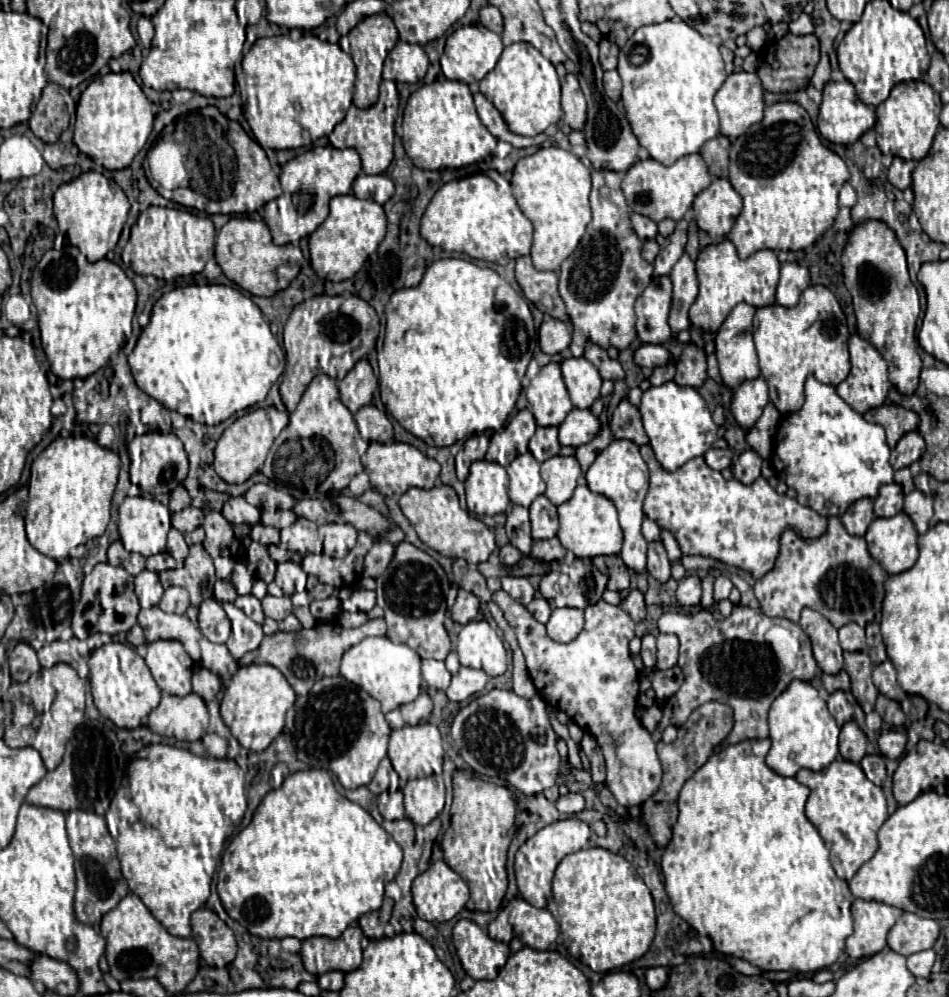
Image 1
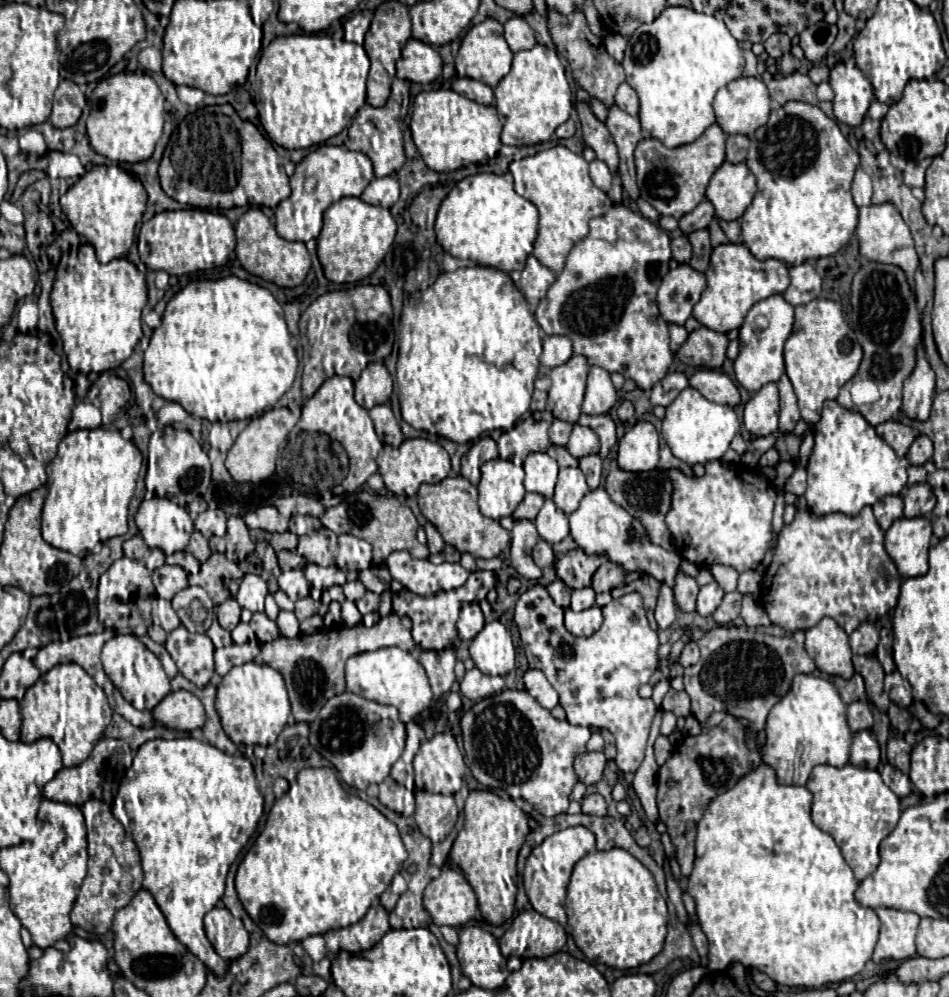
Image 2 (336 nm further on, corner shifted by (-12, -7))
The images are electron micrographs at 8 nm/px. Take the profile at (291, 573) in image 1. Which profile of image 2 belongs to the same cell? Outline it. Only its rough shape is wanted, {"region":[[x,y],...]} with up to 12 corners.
{"region":[[302,569],[284,571],[278,585],[292,601],[310,595]]}

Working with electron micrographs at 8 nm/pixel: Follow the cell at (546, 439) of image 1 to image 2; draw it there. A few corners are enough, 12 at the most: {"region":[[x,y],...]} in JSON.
{"region":[[554,419],[550,425],[550,441],[566,445],[572,423]]}

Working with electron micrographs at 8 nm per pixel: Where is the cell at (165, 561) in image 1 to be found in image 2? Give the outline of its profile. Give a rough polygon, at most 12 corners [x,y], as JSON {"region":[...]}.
{"region":[[188,551],[166,557],[168,565],[180,565],[190,575],[200,571],[200,563]]}

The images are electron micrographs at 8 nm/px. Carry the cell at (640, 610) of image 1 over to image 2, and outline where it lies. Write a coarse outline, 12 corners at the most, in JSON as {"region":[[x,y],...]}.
{"region":[[652,575],[616,587],[612,597],[638,591],[648,611],[654,611],[660,585]]}

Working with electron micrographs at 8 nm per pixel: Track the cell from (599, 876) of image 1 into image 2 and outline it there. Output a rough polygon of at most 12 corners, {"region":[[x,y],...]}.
{"region":[[624,849],[576,863],[578,949],[620,971],[664,947],[666,901]]}

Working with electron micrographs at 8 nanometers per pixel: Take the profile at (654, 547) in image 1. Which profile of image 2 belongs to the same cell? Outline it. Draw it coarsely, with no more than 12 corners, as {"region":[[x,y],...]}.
{"region":[[678,573],[674,597],[682,611],[696,609],[698,583]]}

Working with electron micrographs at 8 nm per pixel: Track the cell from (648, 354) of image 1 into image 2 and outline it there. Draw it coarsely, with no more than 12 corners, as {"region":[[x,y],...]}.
{"region":[[696,371],[690,385],[714,403],[740,405],[726,373]]}

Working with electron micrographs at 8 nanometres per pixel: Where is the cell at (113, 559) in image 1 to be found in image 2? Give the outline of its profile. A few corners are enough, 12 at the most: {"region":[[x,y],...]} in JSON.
{"region":[[140,535],[124,541],[124,555],[142,559],[148,545]]}

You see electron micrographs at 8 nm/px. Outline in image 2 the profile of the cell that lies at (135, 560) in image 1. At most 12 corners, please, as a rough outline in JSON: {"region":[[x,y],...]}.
{"region":[[148,549],[144,563],[148,569],[164,565],[164,553],[160,549]]}

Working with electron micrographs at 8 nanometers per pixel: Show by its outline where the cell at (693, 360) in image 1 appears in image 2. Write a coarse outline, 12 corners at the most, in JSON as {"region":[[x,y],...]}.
{"region":[[702,325],[688,335],[678,359],[696,369],[720,369],[726,333]]}

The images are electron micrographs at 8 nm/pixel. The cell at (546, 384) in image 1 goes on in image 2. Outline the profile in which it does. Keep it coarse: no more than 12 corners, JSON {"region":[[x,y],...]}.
{"region":[[572,355],[552,369],[548,409],[576,423],[588,361]]}

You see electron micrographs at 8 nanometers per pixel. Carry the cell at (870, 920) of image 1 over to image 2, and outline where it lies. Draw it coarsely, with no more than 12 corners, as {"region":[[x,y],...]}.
{"region":[[878,907],[874,963],[916,957],[916,913]]}

